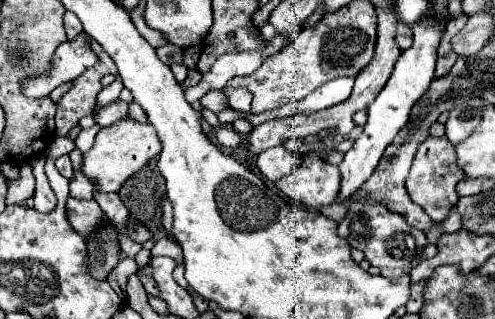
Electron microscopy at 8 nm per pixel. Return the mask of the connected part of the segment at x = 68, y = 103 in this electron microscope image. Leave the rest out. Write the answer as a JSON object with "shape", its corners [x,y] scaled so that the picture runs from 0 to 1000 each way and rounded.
{"shape":[[[184,122],[184,147],[200,172],[200,197],[192,210],[176,216],[164,241],[156,241],[147,279],[135,285],[119,310],[119,323],[115,323],[119,335],[115,335],[115,361],[111,361],[115,423],[135,423],[160,386],[164,367],[172,367],[188,348],[196,292],[208,279],[204,241],[216,229],[236,229],[228,185],[220,185],[220,172],[204,154],[204,141]]]}

